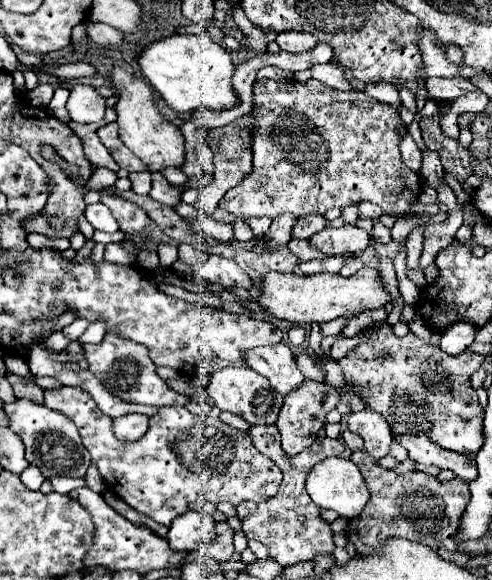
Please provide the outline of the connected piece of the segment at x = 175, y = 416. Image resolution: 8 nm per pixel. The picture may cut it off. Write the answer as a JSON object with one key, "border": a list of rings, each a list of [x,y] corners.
{"border":[[[52,388],[44,390],[46,406],[50,410],[56,410],[60,414],[66,414],[74,426],[78,428],[82,436],[82,444],[92,456],[92,462],[98,466],[102,478],[106,480],[108,488],[120,496],[126,504],[130,504],[134,510],[150,516],[152,520],[170,526],[172,520],[180,514],[184,514],[190,504],[196,500],[206,500],[212,504],[218,502],[230,502],[238,506],[240,502],[252,500],[252,502],[262,502],[270,496],[276,494],[280,482],[282,482],[282,472],[278,466],[272,464],[272,460],[264,454],[260,454],[248,432],[240,432],[228,424],[224,424],[218,416],[194,416],[188,412],[188,408],[174,408],[174,406],[164,406],[160,408],[152,418],[150,418],[150,428],[148,432],[136,440],[136,444],[122,444],[114,432],[112,432],[112,418],[106,416],[102,410],[96,408],[94,400],[80,388]]]}

